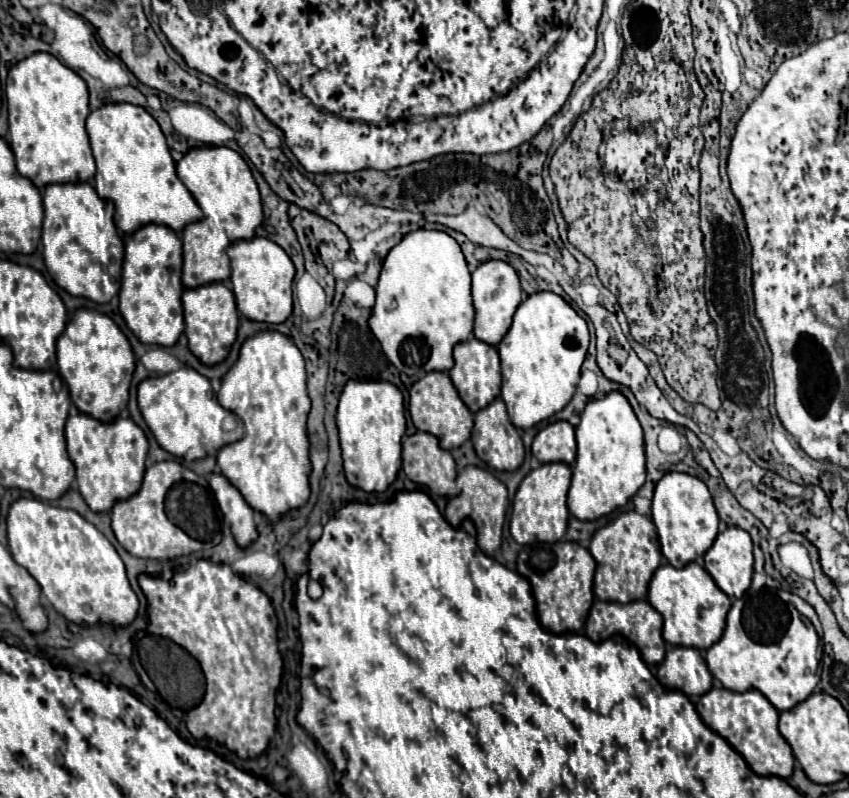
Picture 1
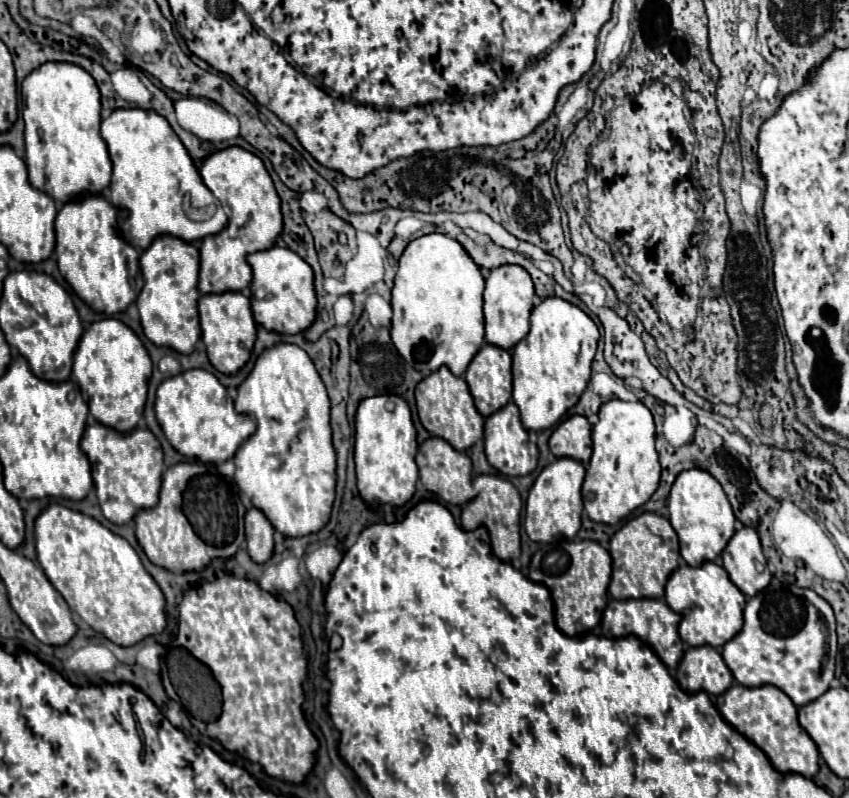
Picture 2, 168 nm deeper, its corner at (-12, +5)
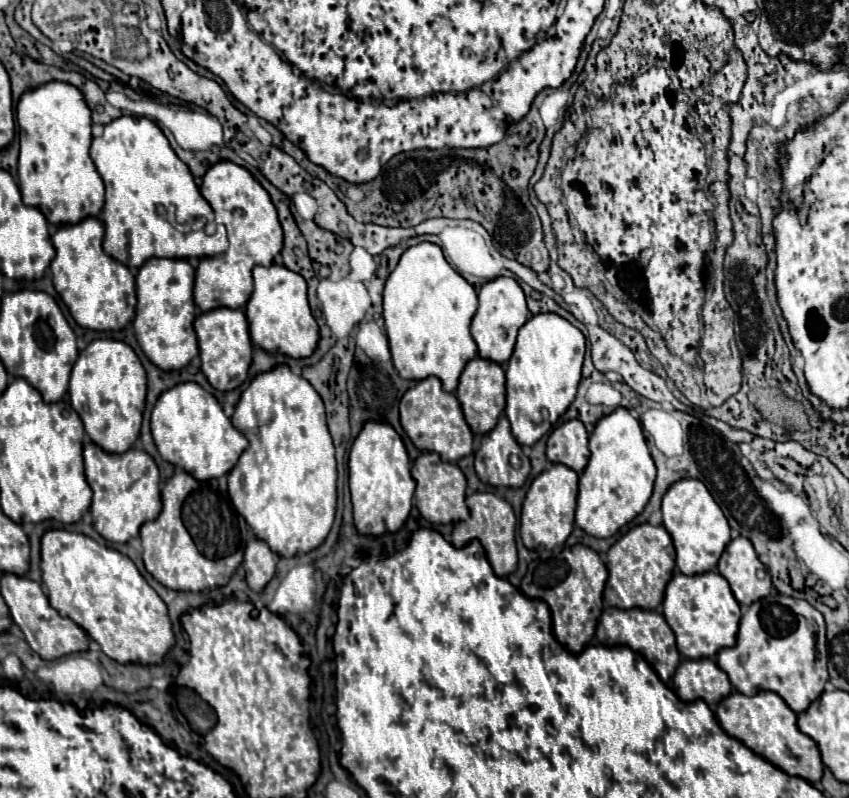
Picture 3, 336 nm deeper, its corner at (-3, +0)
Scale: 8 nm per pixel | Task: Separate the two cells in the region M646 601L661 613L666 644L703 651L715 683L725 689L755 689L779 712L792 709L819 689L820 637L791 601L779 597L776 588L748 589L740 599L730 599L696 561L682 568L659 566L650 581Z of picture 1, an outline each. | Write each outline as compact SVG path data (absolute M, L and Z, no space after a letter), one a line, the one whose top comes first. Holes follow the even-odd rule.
M699 561L682 568L671 564L659 566L650 581L646 601L663 618L662 636L669 646L695 647L706 651L723 635L726 616L732 605L730 599Z
M768 586L761 591L748 589L740 599L732 599L732 605L726 616L723 635L703 651L704 661L715 683L735 692L755 689L770 701L779 712L787 711L809 698L819 689L817 668L821 658L821 640L815 627L805 618L791 601L779 597L777 589Z

